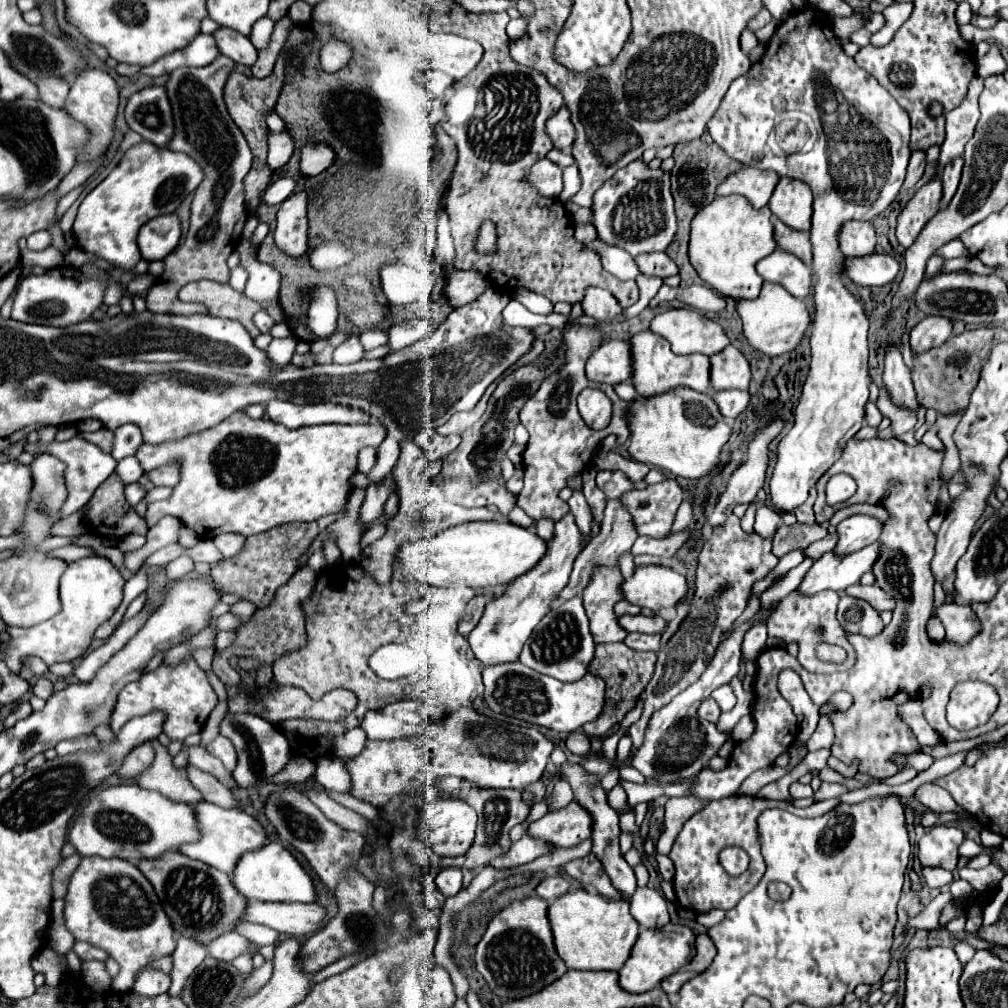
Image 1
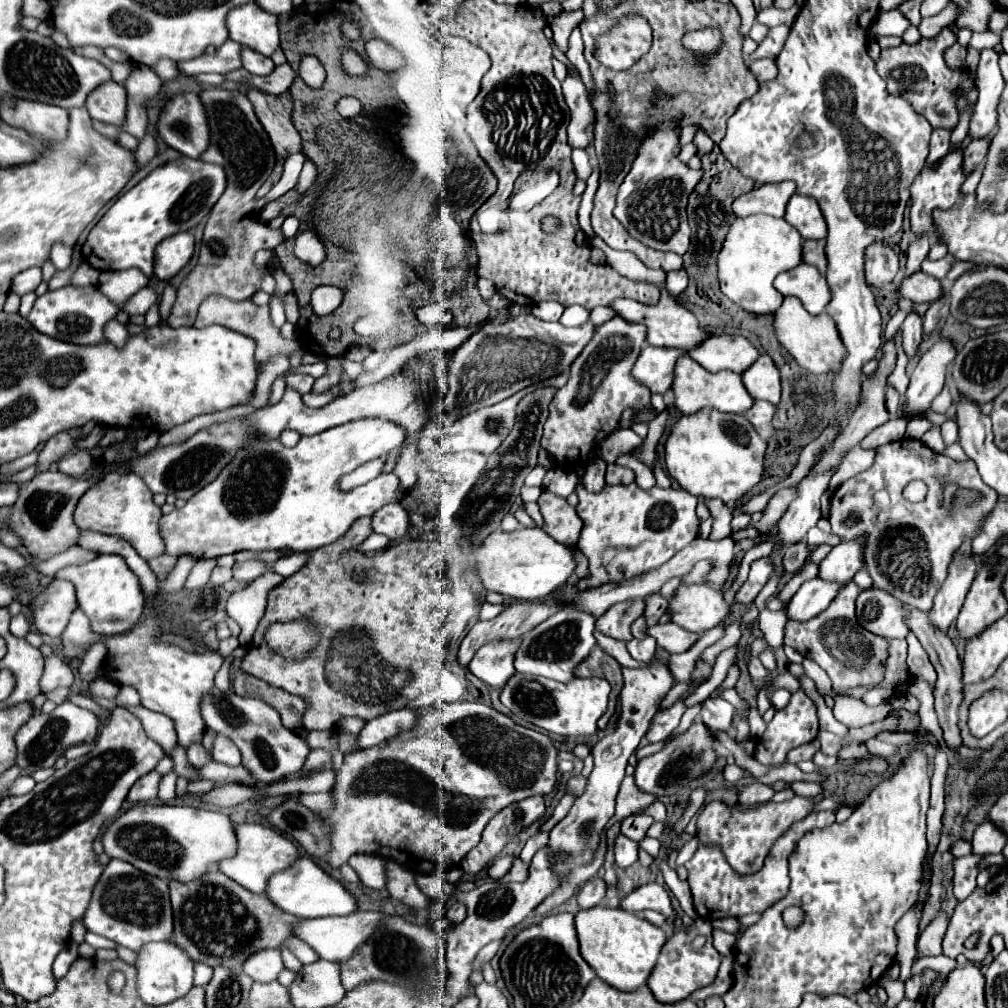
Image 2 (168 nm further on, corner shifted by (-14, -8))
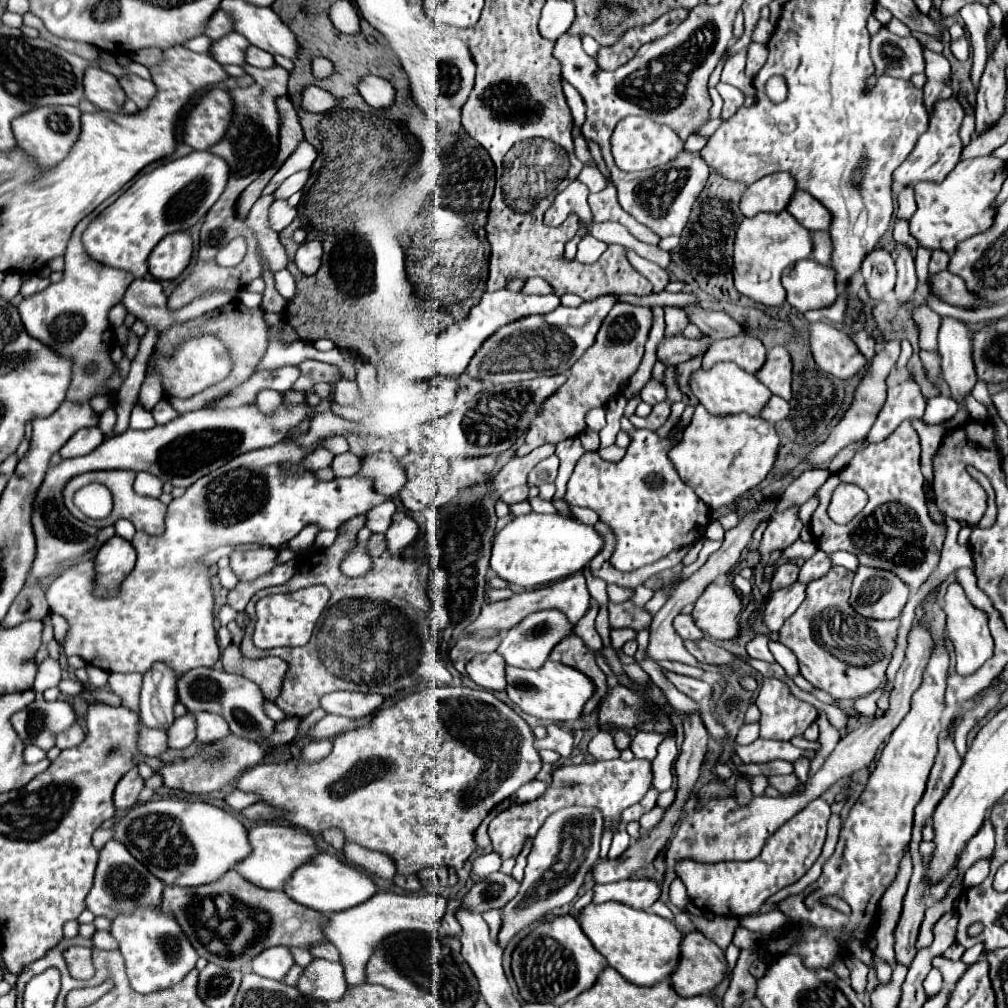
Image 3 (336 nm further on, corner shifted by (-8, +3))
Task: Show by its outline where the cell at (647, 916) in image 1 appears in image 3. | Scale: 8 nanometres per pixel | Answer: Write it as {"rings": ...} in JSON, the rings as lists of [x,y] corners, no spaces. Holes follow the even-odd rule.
{"rings":[[[625,879],[609,885],[595,885],[593,903],[617,901],[647,911],[659,899],[659,885],[653,879]]]}

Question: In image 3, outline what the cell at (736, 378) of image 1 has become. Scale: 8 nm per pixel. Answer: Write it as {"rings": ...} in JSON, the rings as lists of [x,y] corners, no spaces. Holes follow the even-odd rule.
{"rings":[[[773,347],[767,353],[765,365],[755,373],[755,377],[765,383],[773,395],[791,399],[791,363],[785,347]]]}

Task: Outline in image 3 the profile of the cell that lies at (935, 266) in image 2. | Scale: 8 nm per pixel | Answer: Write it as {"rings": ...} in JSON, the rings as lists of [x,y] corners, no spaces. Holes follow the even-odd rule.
{"rings":[[[897,219],[897,221],[895,221],[893,237],[897,243],[907,245],[911,253],[915,253],[915,251],[917,251],[917,247],[919,247],[917,239],[913,239],[913,235],[909,232],[909,223],[905,220]]]}

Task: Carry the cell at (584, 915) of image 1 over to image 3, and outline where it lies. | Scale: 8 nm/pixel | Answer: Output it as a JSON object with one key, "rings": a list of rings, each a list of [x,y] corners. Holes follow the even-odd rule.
{"rings":[[[615,901],[601,905],[589,903],[585,909],[575,913],[575,917],[593,947],[607,959],[609,967],[613,967],[633,985],[653,985],[657,981],[669,979],[669,973],[673,973],[677,967],[679,941],[683,935],[677,931],[673,921],[647,911],[629,909],[629,905]]]}

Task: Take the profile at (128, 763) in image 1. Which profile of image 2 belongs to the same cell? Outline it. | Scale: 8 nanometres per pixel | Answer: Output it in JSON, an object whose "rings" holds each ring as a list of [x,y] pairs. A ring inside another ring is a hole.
{"rings":[[[149,772],[147,776],[139,778],[133,788],[129,790],[127,800],[131,804],[139,804],[139,802],[153,802],[157,798],[157,786],[159,786],[161,776],[157,772]]]}

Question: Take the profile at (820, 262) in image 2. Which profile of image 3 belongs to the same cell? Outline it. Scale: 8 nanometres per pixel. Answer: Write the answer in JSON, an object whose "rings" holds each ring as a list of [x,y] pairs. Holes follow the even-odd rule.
{"rings":[[[813,231],[811,233],[813,239],[813,253],[811,257],[821,263],[821,265],[829,265],[831,261],[831,239],[827,231]]]}

